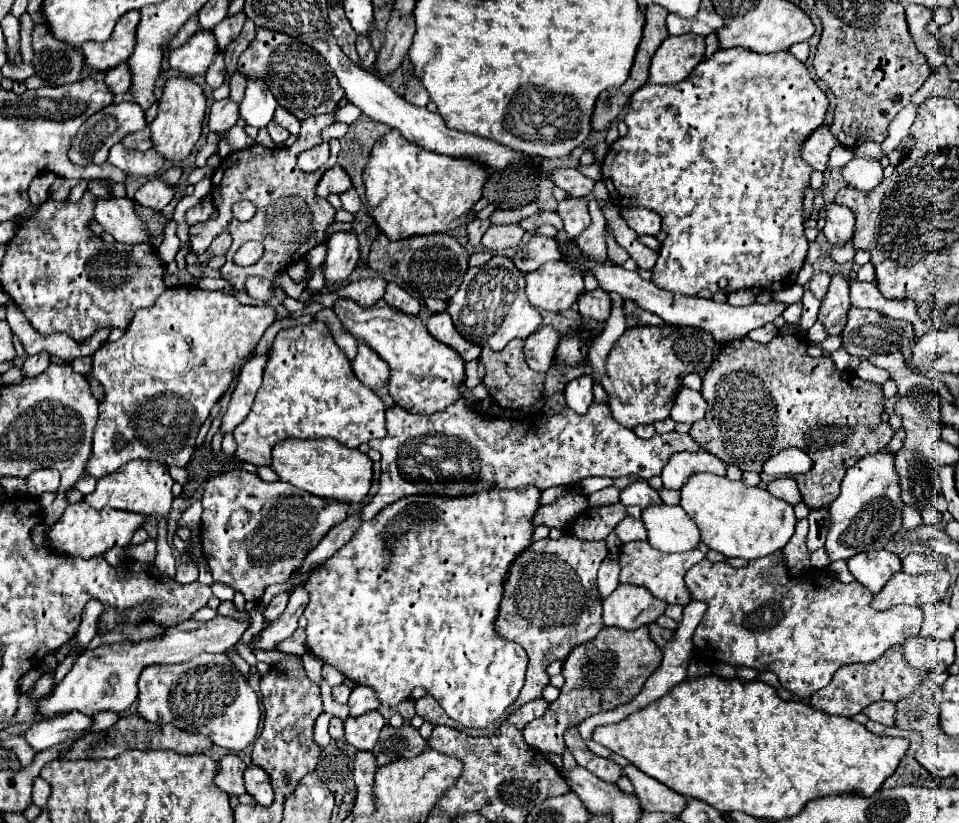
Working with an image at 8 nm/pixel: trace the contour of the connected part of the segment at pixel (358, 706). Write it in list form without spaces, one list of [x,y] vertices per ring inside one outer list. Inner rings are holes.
[[[356,686],[350,694],[350,700],[348,700],[348,706],[350,706],[350,714],[352,716],[358,716],[358,714],[364,714],[372,708],[378,708],[380,706],[380,700],[376,698],[376,692],[368,686]]]

